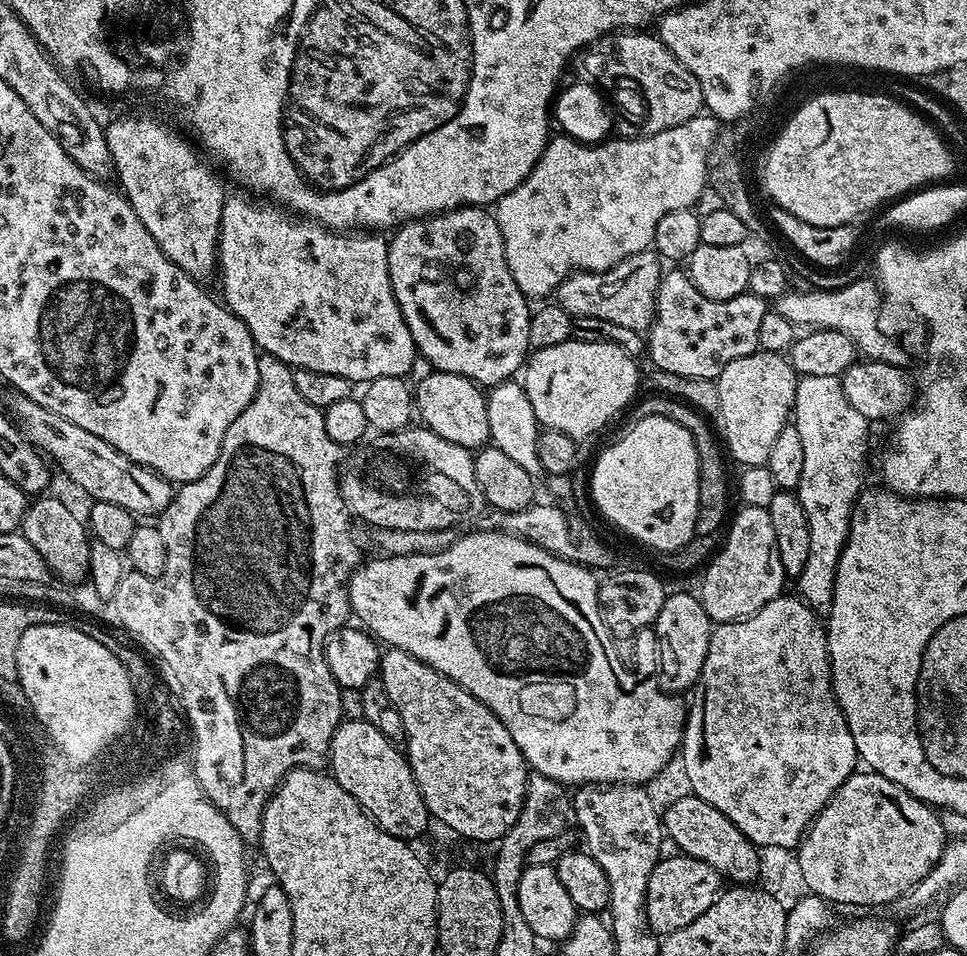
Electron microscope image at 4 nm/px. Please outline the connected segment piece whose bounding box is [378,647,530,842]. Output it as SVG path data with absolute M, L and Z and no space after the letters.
M389 647L381 655L378 678L386 686L386 694L390 694L390 702L394 702L398 714L402 714L404 744L406 745L408 765L414 774L414 782L418 782L418 790L426 802L429 817L432 820L446 822L446 826L450 826L450 830L457 837L465 836L468 840L499 841L500 837L506 834L506 830L510 830L510 826L514 826L514 822L518 820L518 814L520 813L524 795L526 794L526 782L528 781L528 773L530 771L528 765L524 762L524 755L520 753L518 746L514 742L514 738L510 738L510 730L506 730L506 726L502 726L500 719L486 705L478 702L478 698L474 698L474 694L462 690L462 686L458 686L453 680L446 678L438 670L431 668L426 662L422 662L418 658L406 654L401 648Z

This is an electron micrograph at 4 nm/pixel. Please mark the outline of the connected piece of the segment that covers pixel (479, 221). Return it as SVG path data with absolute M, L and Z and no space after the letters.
M487 207L452 208L448 212L438 212L434 216L426 216L399 225L388 240L388 273L390 286L394 290L394 298L402 310L402 318L406 318L406 326L410 326L410 334L416 343L416 351L423 359L425 356L432 363L431 367L435 371L462 374L462 378L470 378L476 384L491 386L513 379L523 369L530 355L530 318L533 309L528 308L529 297L524 296L522 290L518 290L518 282L514 282L514 274L510 274L510 266L506 262L506 250L502 242L502 230L498 226L495 215Z

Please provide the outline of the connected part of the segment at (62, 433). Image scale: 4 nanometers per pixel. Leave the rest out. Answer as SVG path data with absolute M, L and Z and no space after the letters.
M19 394L13 395L10 415L17 428L30 441L33 448L44 453L65 472L86 495L93 501L114 502L114 506L122 506L122 510L131 512L137 518L156 518L172 504L174 485L172 481L162 478L154 470L126 458L110 442L102 442L98 434L90 434L90 430L82 430L74 422L66 422L56 412L38 406L30 398Z

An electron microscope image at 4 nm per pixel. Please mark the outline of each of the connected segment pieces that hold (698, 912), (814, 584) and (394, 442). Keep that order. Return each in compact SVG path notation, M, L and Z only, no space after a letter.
M676 855L661 858L654 870L650 870L646 882L646 918L652 931L660 938L682 930L682 926L690 926L694 918L706 914L722 891L722 877L714 866L693 856Z
M806 375L799 377L795 390L795 406L793 408L792 423L801 437L804 448L804 465L799 486L796 489L802 510L806 513L806 522L809 523L809 557L806 558L805 569L796 577L797 593L818 614L826 614L833 602L834 578L837 577L838 558L848 540L849 522L852 518L852 509L855 508L856 498L863 489L862 462L868 448L868 428L870 422L864 415L846 399L842 392L839 377L815 377Z
M409 426L375 439L368 449L357 447L338 472L344 507L357 521L394 530L455 529L456 524L485 511L484 495L478 490L478 478L474 478L474 456L469 449L454 446L423 426Z

